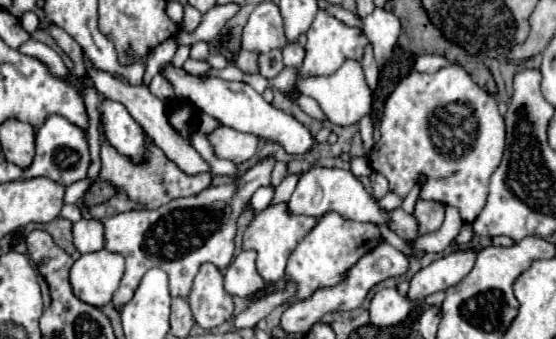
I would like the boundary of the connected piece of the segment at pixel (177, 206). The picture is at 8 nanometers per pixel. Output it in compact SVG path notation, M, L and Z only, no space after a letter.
M268 157L264 163L256 163L232 183L210 187L192 197L172 199L154 211L136 209L104 219L102 223L106 227L106 249L122 255L126 261L126 271L112 303L126 305L150 267L160 267L168 273L172 297L190 295L192 281L202 263L214 263L218 269L226 269L234 257L236 221L252 193L262 185L270 185L272 167L274 157Z

